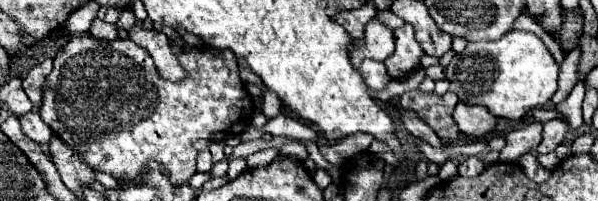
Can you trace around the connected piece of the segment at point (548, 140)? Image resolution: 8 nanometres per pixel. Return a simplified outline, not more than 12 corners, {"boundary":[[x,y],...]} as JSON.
{"boundary":[[559,119],[543,125],[537,153],[555,151],[565,139],[567,125]]}

